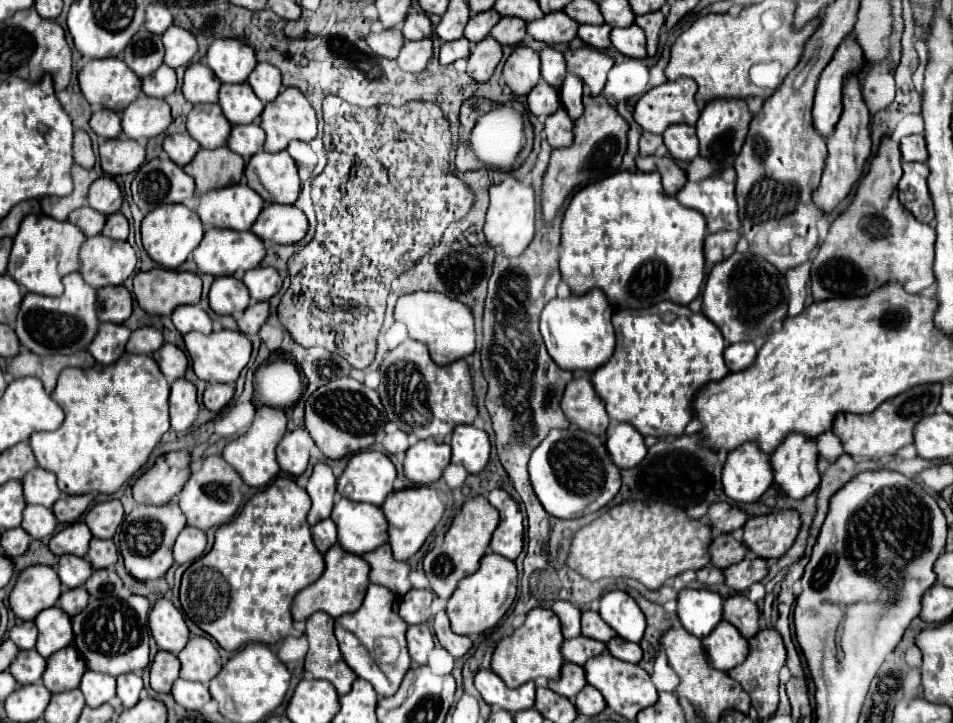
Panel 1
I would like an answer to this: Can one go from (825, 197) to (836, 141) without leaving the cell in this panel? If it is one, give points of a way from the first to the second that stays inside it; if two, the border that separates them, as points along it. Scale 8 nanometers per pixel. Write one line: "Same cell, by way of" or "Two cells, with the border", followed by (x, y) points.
Same cell, by way of (834, 170)

